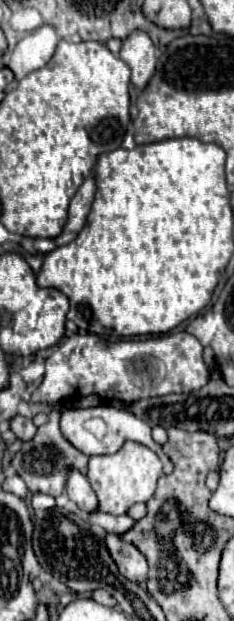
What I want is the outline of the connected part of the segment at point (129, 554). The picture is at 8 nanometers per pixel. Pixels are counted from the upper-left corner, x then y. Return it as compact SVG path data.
M107 533L105 543L107 543L107 549L109 549L113 561L117 563L121 575L125 575L133 583L147 581L147 559L141 555L141 551L137 547L133 547L131 543L125 543L115 533Z

